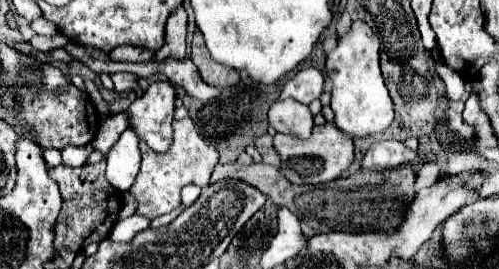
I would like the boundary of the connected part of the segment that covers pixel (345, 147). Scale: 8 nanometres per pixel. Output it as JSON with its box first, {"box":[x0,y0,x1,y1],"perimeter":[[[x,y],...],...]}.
{"box":[273,123,353,185],"perimeter":[[[325,123],[323,127],[313,127],[311,137],[305,141],[277,133],[273,145],[281,159],[281,173],[293,185],[327,183],[331,179],[337,179],[353,161],[353,139],[343,131],[339,131],[333,123]]]}

